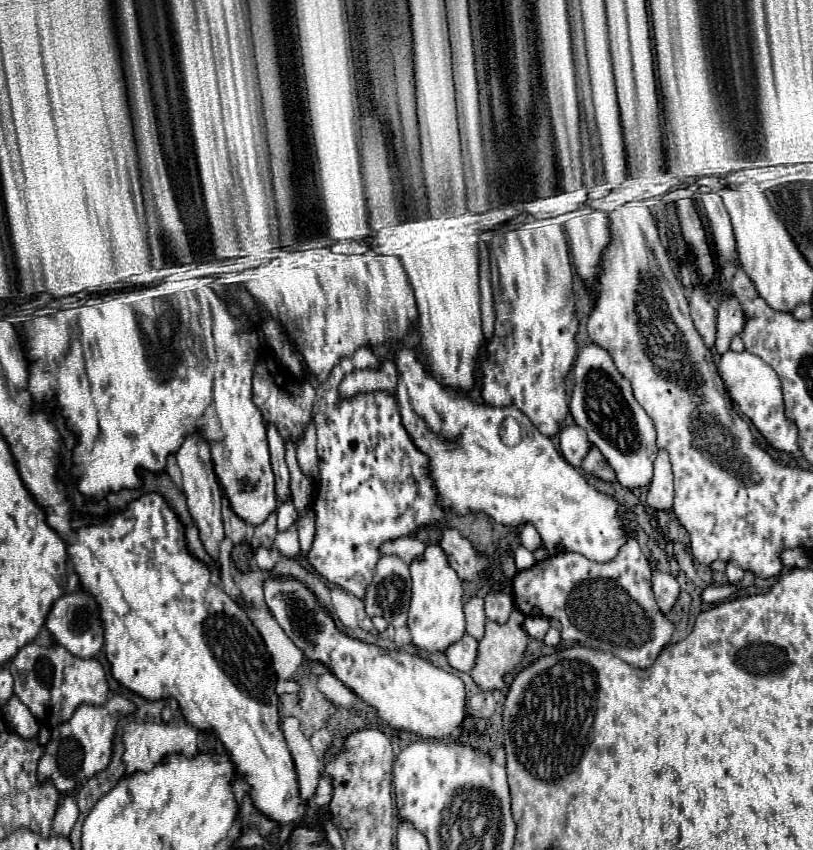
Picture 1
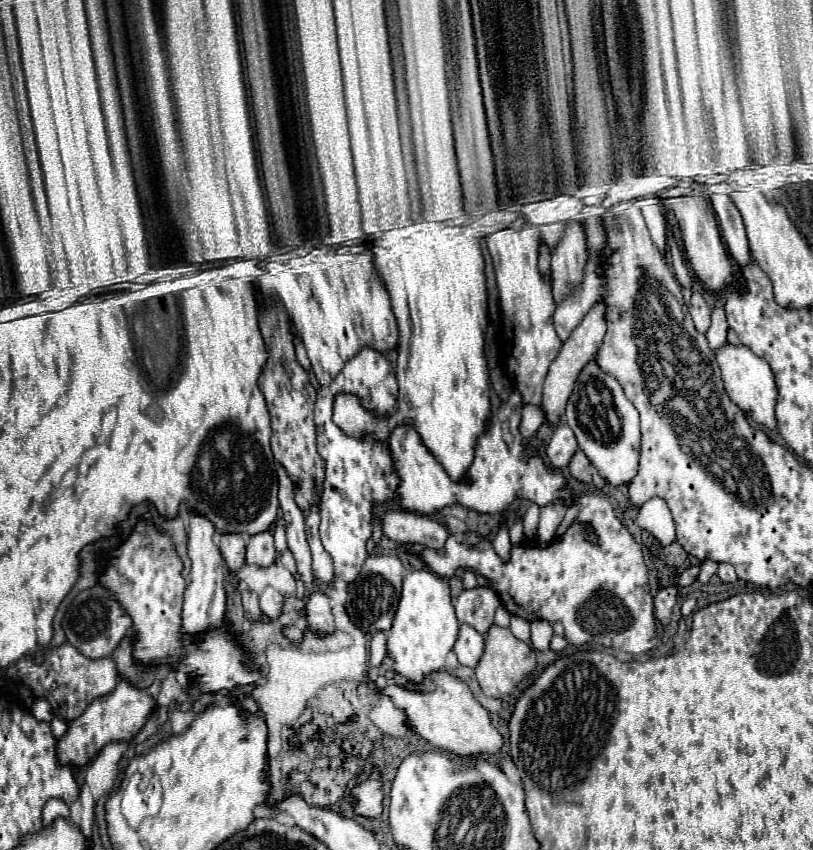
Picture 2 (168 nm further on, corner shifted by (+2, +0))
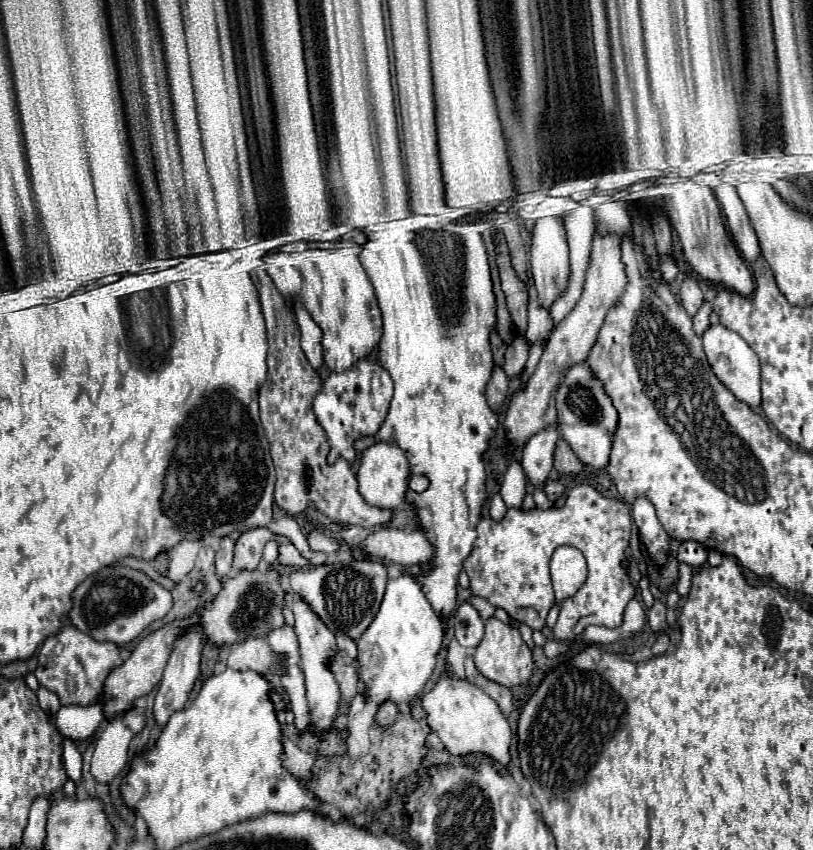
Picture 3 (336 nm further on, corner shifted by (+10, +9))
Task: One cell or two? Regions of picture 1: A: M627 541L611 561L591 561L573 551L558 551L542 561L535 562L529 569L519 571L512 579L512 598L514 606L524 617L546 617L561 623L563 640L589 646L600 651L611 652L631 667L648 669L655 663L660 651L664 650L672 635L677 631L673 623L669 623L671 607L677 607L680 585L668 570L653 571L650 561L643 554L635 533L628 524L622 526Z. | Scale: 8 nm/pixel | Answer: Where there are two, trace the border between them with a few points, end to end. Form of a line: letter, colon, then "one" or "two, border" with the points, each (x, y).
A: two, border (654, 571), (651, 574), (650, 580), (651, 590), (658, 608), (668, 615)

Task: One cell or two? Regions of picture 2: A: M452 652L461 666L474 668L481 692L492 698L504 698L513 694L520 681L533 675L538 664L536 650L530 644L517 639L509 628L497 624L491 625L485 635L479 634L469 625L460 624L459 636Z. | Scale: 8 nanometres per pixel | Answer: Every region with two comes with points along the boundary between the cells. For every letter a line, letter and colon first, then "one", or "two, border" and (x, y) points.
A: two, border (484, 635), (482, 654), (474, 668)

